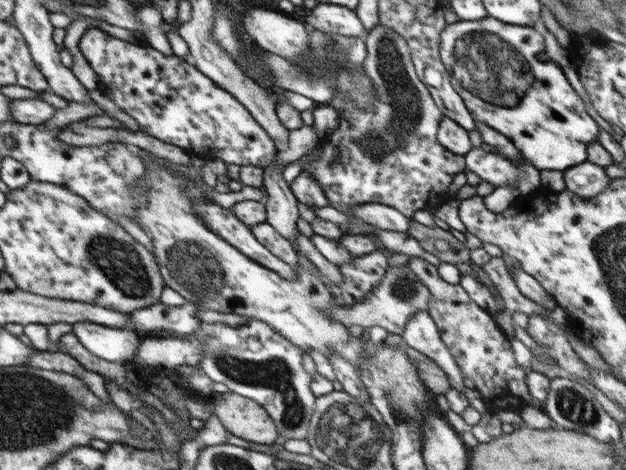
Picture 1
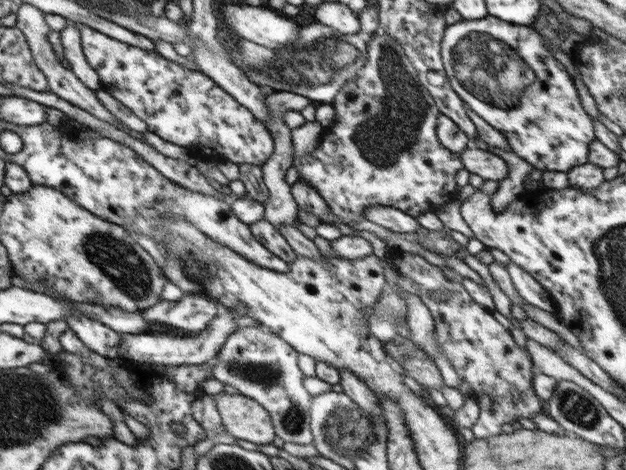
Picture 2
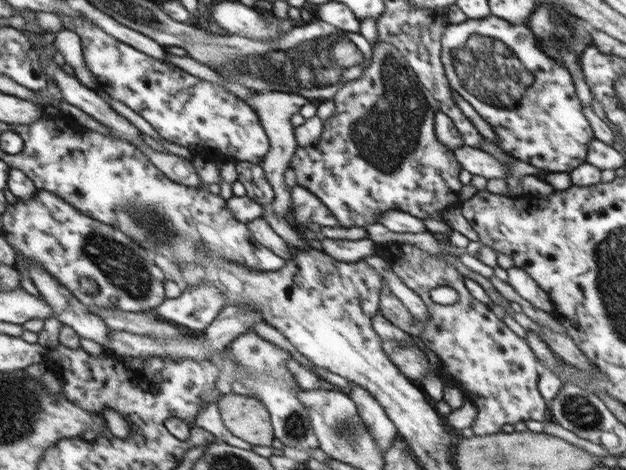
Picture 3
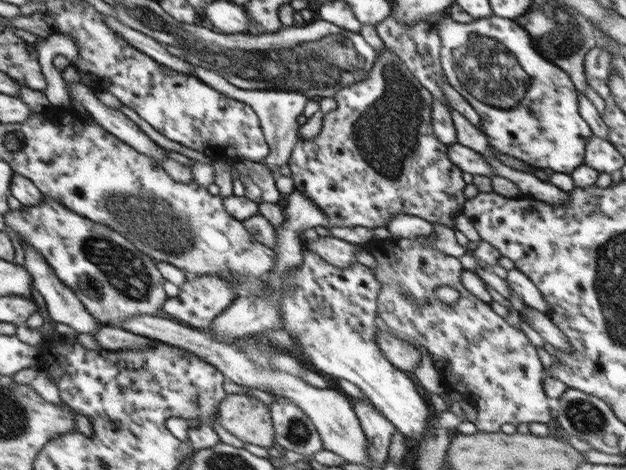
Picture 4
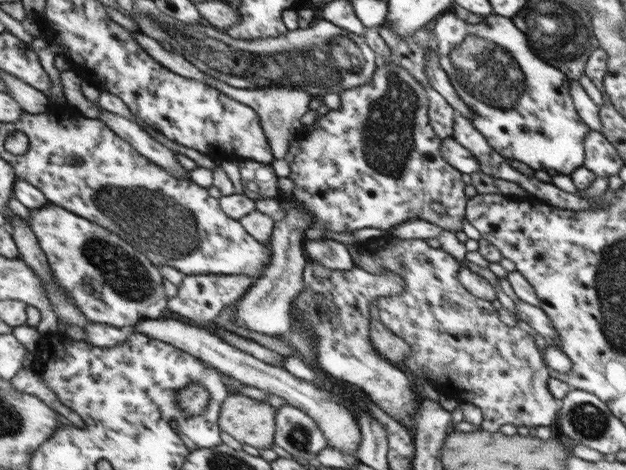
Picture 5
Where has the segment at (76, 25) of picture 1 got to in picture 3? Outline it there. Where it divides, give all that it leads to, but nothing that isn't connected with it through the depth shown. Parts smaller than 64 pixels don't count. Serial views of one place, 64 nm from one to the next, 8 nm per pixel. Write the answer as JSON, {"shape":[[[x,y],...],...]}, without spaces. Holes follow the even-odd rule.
{"shape":[[[62,28],[56,33],[55,47],[46,47],[43,49],[45,58],[53,58],[55,51],[58,50],[74,69],[77,79],[88,88],[99,88],[99,82],[96,75],[84,63],[83,51],[81,48],[81,37],[76,31],[70,31]]]}

